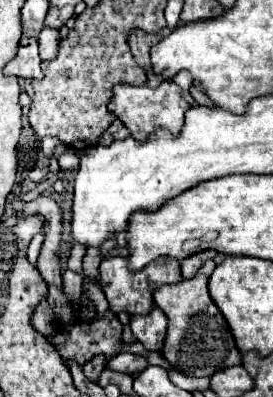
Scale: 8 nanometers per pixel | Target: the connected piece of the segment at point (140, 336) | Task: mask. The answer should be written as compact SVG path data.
M155 306L147 316L131 316L131 330L147 352L161 352L167 336L167 316Z

